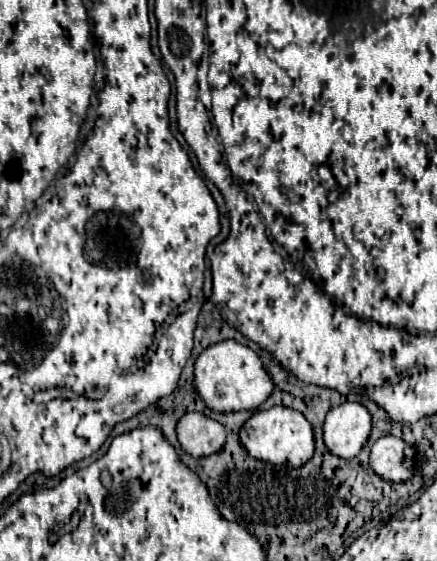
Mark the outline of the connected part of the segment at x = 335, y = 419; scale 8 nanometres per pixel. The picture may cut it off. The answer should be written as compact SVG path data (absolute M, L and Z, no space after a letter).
M344 402L326 414L324 444L334 456L350 460L366 444L370 428L372 418L368 410L358 402Z

